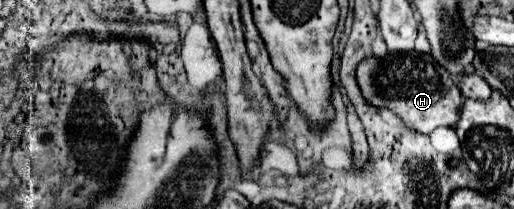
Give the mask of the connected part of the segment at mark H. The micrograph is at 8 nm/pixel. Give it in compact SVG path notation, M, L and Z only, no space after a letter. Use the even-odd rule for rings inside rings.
M399 52L385 58L369 58L357 66L357 82L365 100L375 108L393 110L403 122L421 134L431 134L439 126L455 126L459 120L459 108L463 106L463 94L453 82L451 74L439 66L431 54Z

